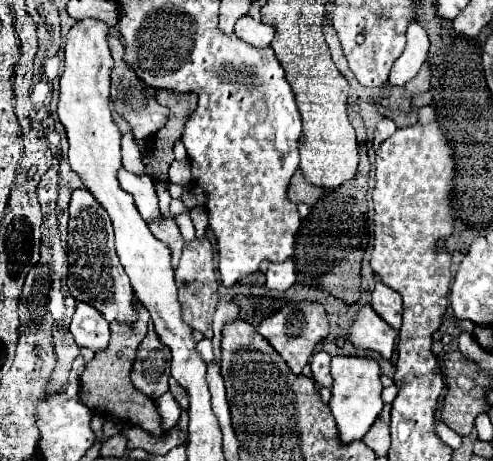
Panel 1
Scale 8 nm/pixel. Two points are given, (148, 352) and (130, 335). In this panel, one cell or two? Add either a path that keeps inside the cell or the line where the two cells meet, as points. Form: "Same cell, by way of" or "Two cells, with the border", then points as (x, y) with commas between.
Two cells, with the border (150, 320), (147, 336), (137, 349), (136, 359), (131, 371), (131, 381), (141, 393), (156, 400)

